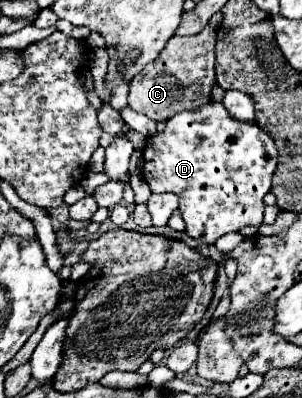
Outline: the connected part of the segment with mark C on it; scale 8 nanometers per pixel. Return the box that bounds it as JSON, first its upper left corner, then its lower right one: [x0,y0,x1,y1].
[128,27,216,121]

